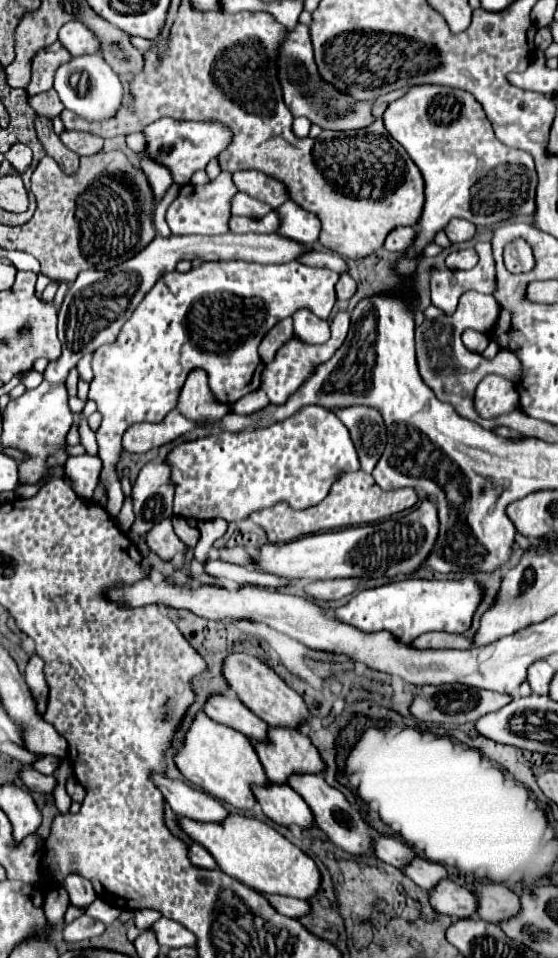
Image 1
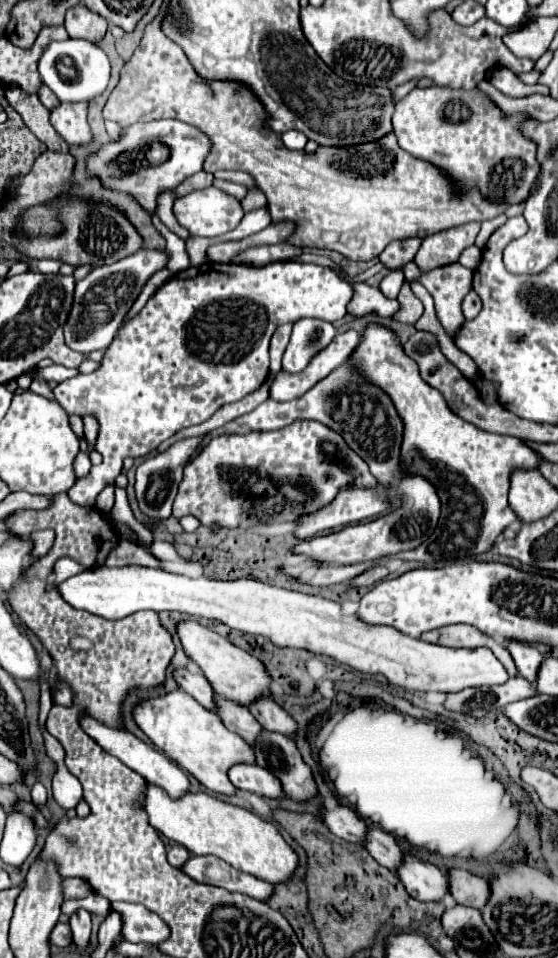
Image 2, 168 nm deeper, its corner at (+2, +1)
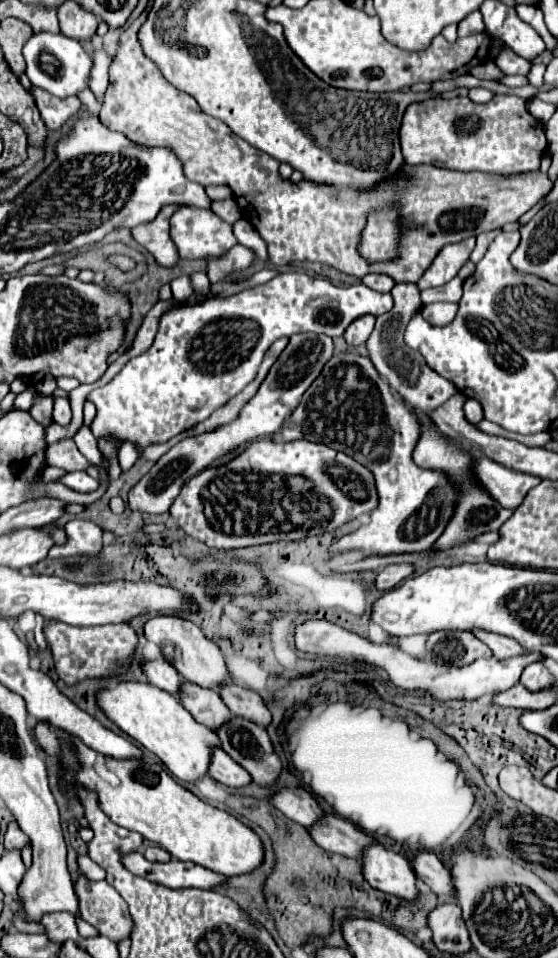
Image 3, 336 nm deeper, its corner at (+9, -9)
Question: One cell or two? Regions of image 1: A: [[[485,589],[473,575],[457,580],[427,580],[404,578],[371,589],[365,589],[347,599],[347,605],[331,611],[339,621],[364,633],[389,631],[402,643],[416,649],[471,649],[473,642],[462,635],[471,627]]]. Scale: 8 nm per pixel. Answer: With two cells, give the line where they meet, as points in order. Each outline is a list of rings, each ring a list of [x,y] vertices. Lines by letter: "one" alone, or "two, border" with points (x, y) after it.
A: two, border (461, 634), (446, 631), (422, 632), (409, 643)

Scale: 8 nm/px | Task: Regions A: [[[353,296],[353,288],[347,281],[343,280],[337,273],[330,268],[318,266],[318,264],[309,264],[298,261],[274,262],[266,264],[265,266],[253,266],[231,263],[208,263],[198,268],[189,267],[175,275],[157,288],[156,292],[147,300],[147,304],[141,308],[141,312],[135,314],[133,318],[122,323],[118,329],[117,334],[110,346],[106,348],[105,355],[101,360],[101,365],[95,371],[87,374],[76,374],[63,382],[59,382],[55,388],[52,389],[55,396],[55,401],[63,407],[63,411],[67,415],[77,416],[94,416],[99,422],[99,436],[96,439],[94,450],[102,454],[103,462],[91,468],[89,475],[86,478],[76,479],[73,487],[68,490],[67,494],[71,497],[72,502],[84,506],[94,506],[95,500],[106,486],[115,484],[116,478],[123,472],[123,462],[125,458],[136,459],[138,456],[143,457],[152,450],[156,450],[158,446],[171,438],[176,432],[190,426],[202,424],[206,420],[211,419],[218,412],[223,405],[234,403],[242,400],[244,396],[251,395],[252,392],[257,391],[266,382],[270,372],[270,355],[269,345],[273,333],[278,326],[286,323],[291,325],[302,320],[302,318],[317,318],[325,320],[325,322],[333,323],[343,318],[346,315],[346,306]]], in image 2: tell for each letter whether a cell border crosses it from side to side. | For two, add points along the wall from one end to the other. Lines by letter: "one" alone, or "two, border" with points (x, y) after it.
A: one

